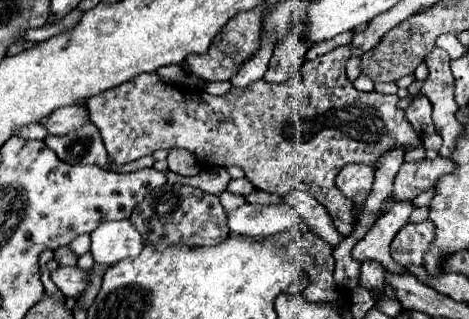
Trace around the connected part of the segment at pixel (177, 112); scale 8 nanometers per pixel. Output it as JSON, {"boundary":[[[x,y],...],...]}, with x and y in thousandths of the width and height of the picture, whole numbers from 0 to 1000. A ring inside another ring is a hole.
{"boundary":[[[751,138],[721,144],[674,188],[648,194],[644,213],[601,263],[550,251],[520,282],[495,276],[478,301],[448,301],[443,288],[384,288],[375,270],[345,257],[324,226],[290,238],[290,251],[256,263],[256,276],[239,276],[230,288],[196,301],[183,320],[183,339],[192,345],[192,376],[217,420],[239,520],[260,520],[303,489],[320,489],[341,464],[397,464],[418,483],[418,495],[435,520],[516,520],[525,558],[542,577],[542,589],[554,589],[563,602],[606,614],[618,596],[640,596],[661,608],[699,658],[721,727],[729,740],[746,740],[759,702],[763,658],[751,627],[721,608],[712,558],[725,527],[742,508],[776,508],[802,520],[819,476],[844,458],[857,458],[861,470],[900,458],[900,433],[883,414],[878,389],[861,376],[866,351],[849,339],[849,295],[768,288],[751,270],[738,238],[738,194],[751,182],[751,169]]]}

